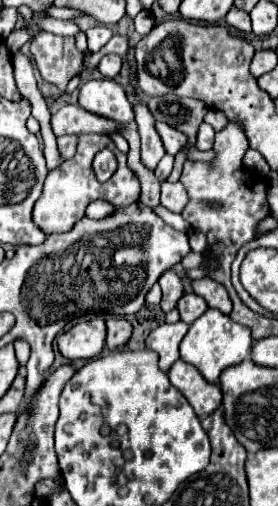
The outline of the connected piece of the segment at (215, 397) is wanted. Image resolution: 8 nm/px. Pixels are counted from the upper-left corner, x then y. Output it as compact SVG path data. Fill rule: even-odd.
M184 360L172 364L168 378L172 386L184 394L200 420L210 416L222 402L220 386L208 382L192 364L186 364Z

